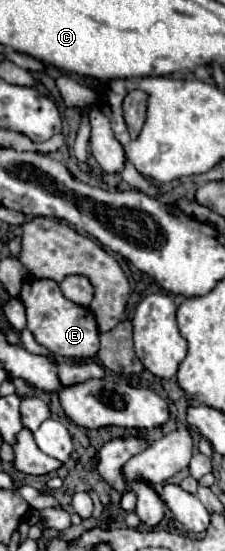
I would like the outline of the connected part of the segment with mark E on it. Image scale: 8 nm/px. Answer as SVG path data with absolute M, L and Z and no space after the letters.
M27 279L19 299L27 309L27 329L39 345L45 345L55 357L93 357L99 351L97 323L89 309L67 301L55 281Z

